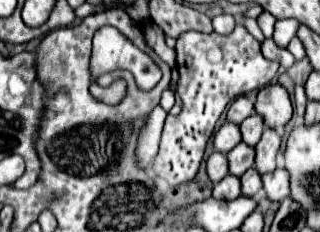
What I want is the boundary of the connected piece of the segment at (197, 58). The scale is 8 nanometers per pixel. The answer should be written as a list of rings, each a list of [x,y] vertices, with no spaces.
[[[236,26],[228,35],[219,35],[190,31],[180,35],[176,42],[178,54],[178,96],[182,98],[184,106],[182,112],[174,118],[166,118],[160,152],[154,160],[154,174],[164,178],[168,184],[178,186],[196,178],[200,162],[204,158],[206,142],[214,132],[214,126],[226,106],[250,92],[264,88],[270,84],[278,72],[278,64],[270,62],[260,52],[260,42],[250,36],[244,26]]]

